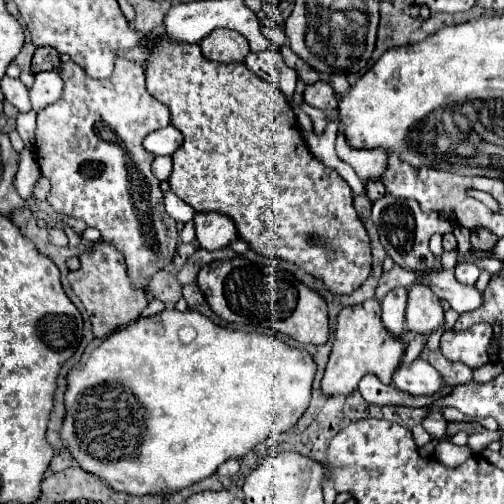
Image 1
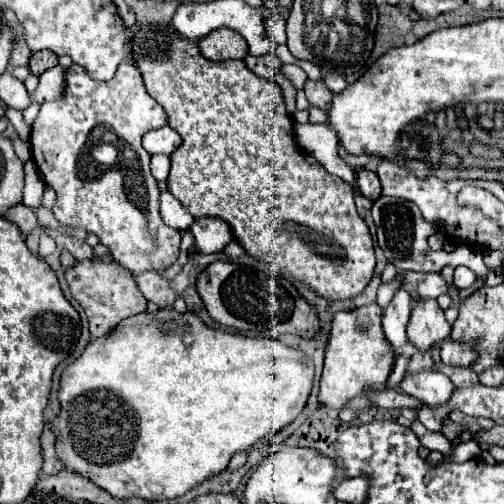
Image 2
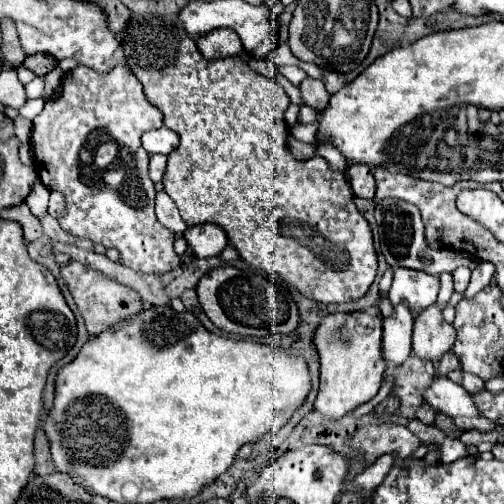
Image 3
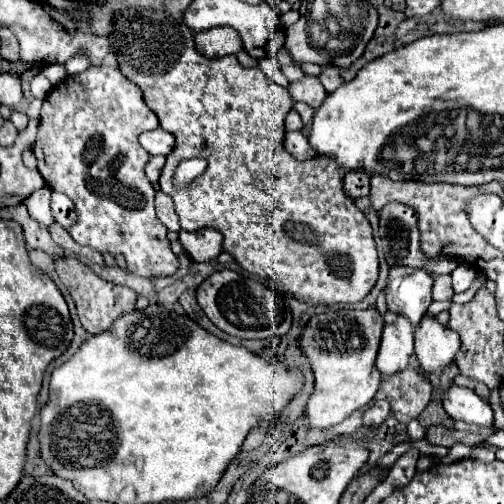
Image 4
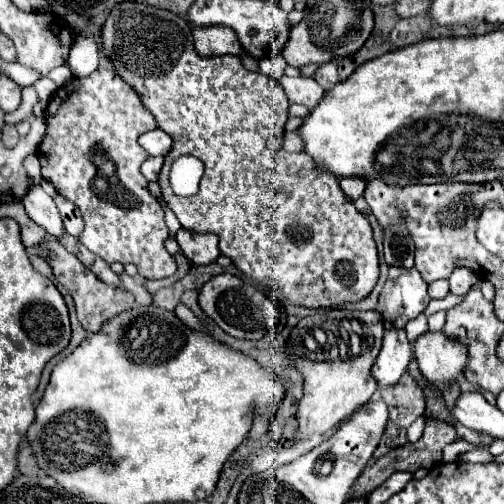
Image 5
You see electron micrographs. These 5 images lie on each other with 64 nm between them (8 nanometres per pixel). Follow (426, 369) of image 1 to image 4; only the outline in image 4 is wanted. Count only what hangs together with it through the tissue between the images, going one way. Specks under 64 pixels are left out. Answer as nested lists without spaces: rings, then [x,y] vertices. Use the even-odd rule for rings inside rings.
[[[450,384],[450,388],[442,396],[442,406],[452,420],[462,420],[476,426],[490,426],[494,428],[494,412],[488,402],[484,402],[478,394],[470,388],[462,388]]]

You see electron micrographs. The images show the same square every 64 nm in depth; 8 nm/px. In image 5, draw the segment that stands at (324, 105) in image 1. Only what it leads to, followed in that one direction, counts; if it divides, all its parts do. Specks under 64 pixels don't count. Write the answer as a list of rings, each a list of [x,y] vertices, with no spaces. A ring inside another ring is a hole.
[[[284,76],[280,84],[286,90],[290,102],[304,104],[308,110],[314,110],[326,94],[326,90],[314,78],[304,78],[304,76],[288,78],[288,76]]]

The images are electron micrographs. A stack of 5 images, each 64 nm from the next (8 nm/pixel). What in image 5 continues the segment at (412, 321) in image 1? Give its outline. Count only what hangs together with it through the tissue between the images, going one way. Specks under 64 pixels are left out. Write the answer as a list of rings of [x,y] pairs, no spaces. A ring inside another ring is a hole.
[[[426,330],[414,342],[414,356],[422,374],[436,386],[464,378],[466,348],[444,332]]]

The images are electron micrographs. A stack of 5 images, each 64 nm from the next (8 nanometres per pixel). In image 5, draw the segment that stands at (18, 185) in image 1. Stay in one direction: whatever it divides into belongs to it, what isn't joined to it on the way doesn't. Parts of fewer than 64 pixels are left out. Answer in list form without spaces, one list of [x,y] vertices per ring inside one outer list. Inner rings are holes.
[[[28,190],[28,194],[22,200],[26,214],[42,228],[46,228],[48,234],[60,236],[64,232],[60,214],[54,206],[54,200],[44,190]]]

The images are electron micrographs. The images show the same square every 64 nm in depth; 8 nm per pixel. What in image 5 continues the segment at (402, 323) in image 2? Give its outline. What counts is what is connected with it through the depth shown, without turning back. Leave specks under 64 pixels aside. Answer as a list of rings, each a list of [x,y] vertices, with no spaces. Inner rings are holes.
[[[388,326],[384,334],[382,350],[372,366],[372,374],[376,376],[378,386],[386,388],[396,384],[396,380],[400,380],[400,376],[406,372],[412,358],[414,358],[412,344],[406,338],[406,330]]]

